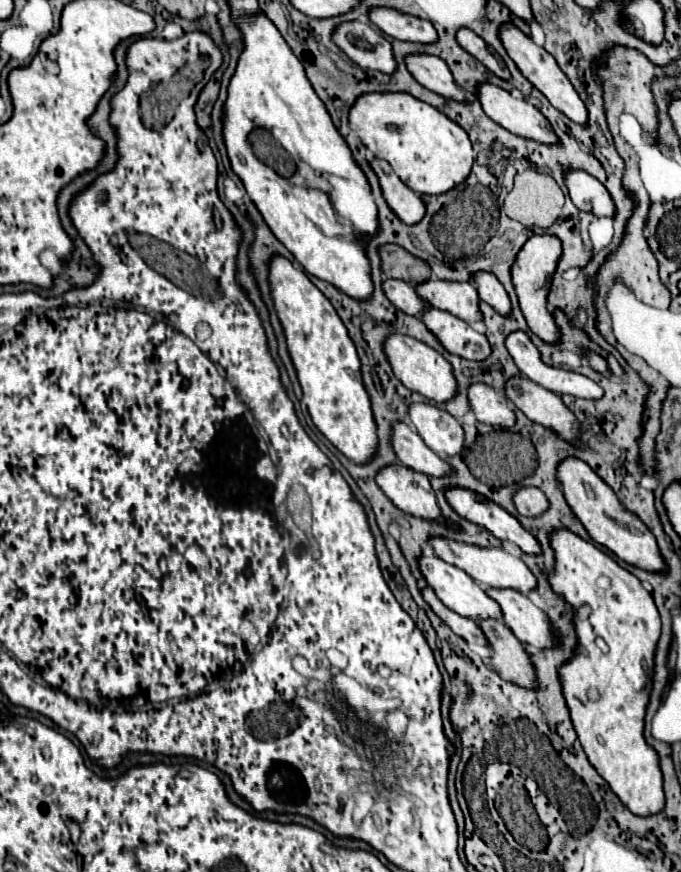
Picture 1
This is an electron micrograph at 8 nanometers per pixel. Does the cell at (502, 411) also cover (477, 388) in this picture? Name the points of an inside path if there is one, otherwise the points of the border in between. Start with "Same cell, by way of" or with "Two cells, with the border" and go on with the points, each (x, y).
Same cell, by way of (485, 406)

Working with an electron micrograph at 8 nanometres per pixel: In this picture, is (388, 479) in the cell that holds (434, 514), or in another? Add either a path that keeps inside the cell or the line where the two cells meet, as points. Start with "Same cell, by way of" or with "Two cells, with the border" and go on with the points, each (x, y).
Same cell, by way of (429, 505), (399, 493)

